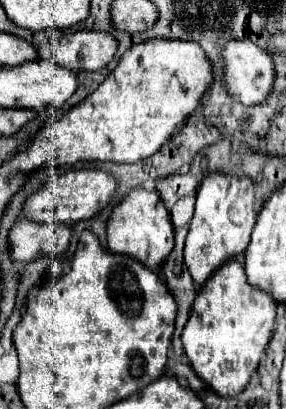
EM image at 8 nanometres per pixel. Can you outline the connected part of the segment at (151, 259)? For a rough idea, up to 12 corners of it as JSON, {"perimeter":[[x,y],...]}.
{"perimeter":[[131,190],[107,222],[109,252],[157,270],[173,250],[157,192]]}

